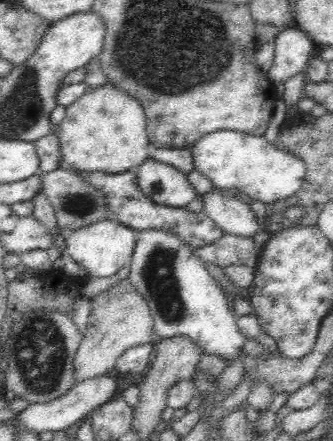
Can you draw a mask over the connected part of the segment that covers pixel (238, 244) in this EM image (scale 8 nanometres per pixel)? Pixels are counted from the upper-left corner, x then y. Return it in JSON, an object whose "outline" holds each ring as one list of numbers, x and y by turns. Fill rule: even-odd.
{"outline":[[223,233,213,243,195,249,195,253,206,263,213,263,218,267,247,266,257,269,262,249,266,243,256,245,253,237,241,237]]}

